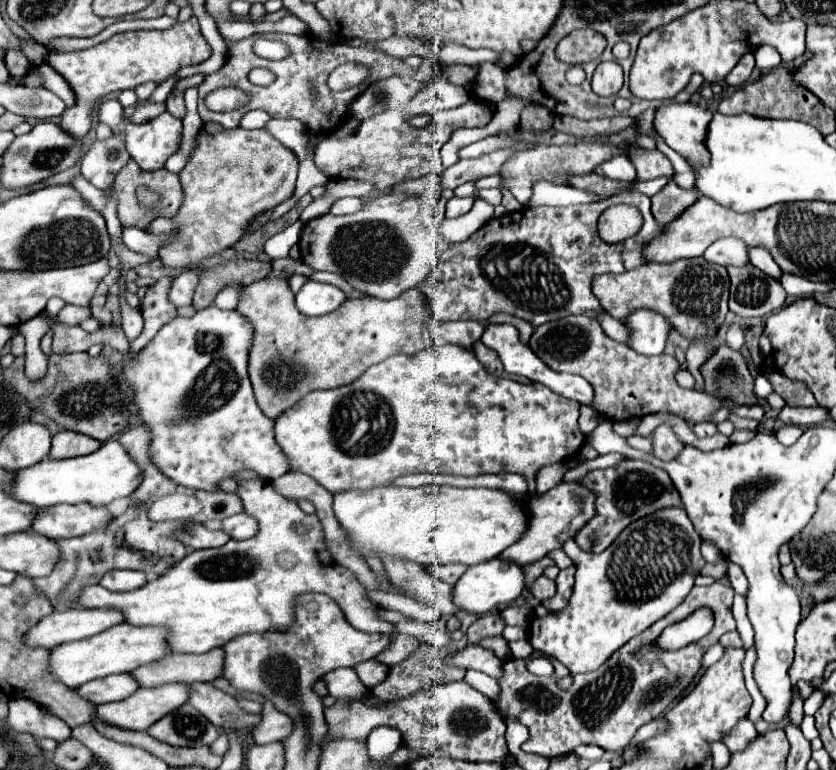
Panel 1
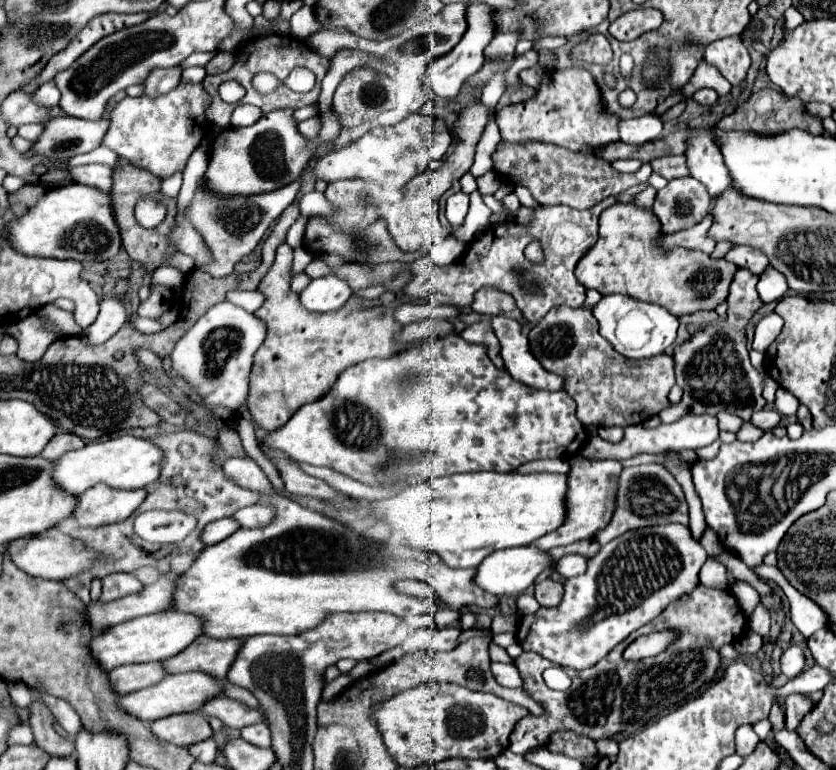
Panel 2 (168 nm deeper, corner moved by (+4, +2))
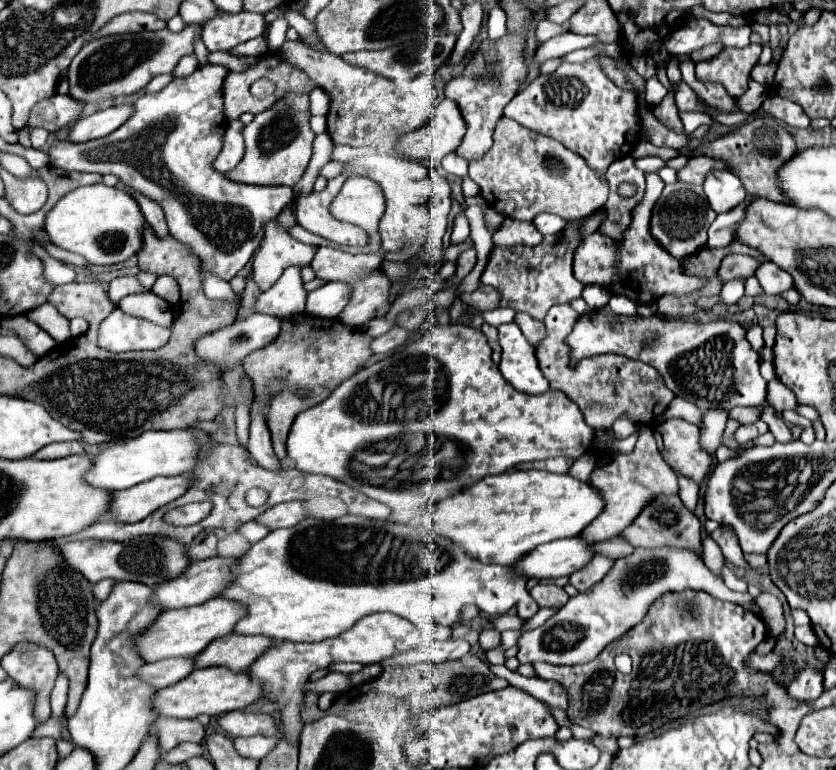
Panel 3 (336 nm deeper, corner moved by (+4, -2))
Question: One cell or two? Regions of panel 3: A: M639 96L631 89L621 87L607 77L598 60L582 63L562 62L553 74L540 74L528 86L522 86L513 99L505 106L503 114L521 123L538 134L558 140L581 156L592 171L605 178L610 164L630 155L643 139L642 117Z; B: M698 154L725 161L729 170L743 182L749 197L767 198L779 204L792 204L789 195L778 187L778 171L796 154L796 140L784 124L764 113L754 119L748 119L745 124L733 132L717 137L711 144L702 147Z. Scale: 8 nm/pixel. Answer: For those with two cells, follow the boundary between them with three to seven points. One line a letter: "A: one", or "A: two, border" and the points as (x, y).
A: one
B: one

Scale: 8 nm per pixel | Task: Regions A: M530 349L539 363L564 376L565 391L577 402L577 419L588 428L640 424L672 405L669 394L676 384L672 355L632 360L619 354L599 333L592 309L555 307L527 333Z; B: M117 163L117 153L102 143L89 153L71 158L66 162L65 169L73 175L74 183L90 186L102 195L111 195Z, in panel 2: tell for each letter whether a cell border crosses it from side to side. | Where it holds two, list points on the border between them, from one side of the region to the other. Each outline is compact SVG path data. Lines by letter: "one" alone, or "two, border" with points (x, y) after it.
A: one
B: two, border (113, 169), (102, 162), (89, 162), (81, 166), (72, 167), (69, 171)

